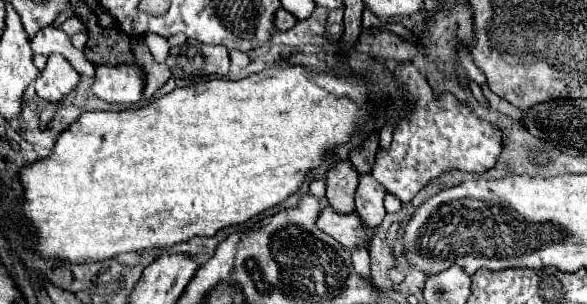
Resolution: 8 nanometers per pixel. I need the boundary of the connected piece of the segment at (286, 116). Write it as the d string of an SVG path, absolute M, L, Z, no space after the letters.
M270 67L262 73L250 75L242 81L226 81L226 79L210 79L200 85L174 89L172 93L150 101L144 107L136 109L124 109L124 111L88 111L80 115L74 123L70 123L62 133L60 139L56 139L52 153L44 159L38 159L26 167L20 169L20 183L24 187L24 221L34 231L28 235L28 247L36 251L42 259L62 259L72 263L92 263L92 261L104 261L112 259L118 253L128 251L144 251L144 249L166 249L176 243L188 241L194 235L196 237L212 237L220 229L228 225L246 223L250 217L286 201L292 193L300 189L304 183L304 177L320 165L324 157L328 157L330 149L346 143L350 135L356 133L358 125L368 117L368 97L370 91L366 87L364 77L346 75L336 77L332 73L314 73L304 67Z

